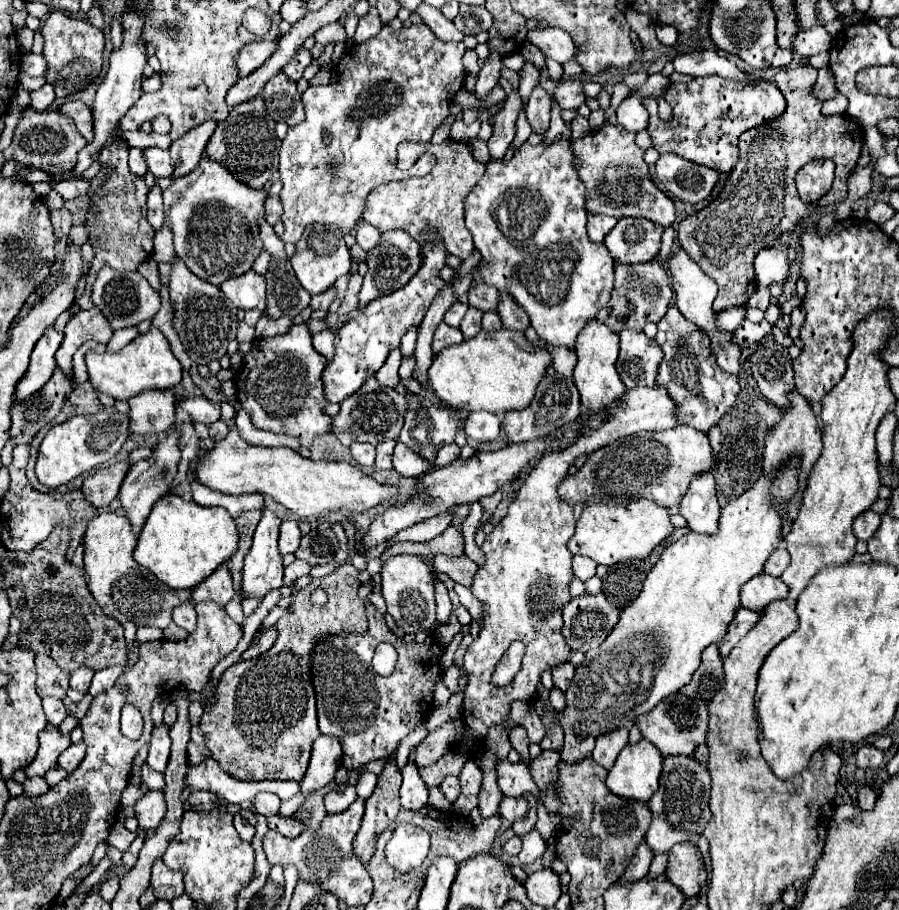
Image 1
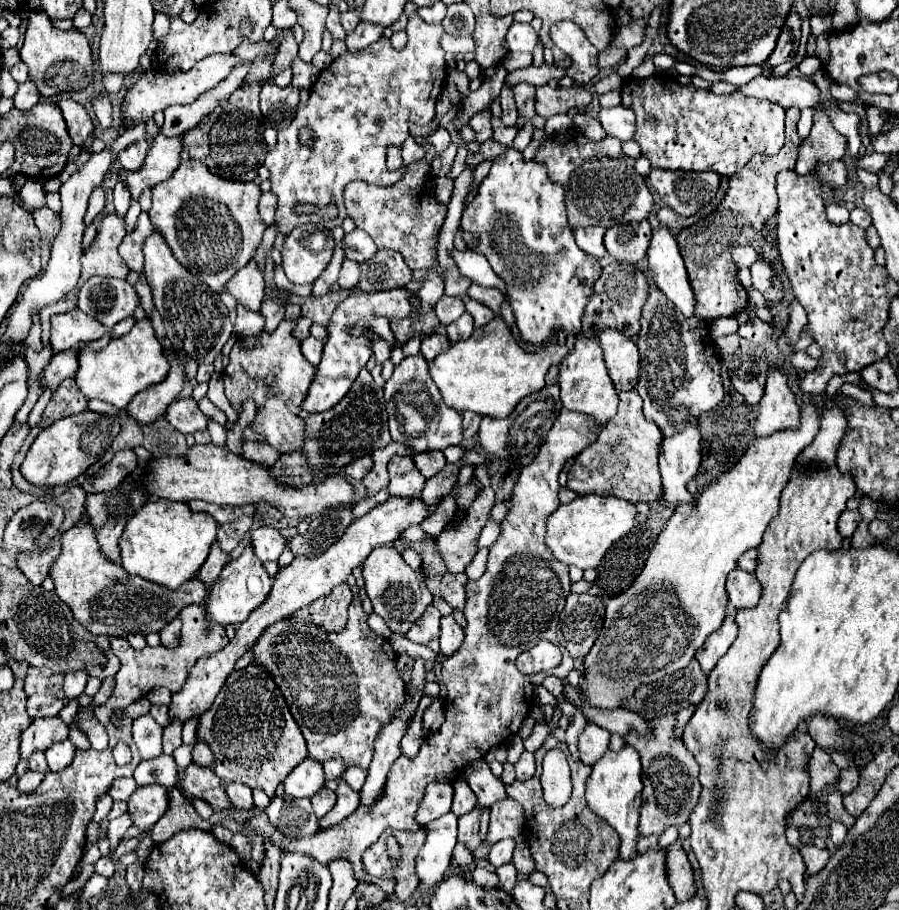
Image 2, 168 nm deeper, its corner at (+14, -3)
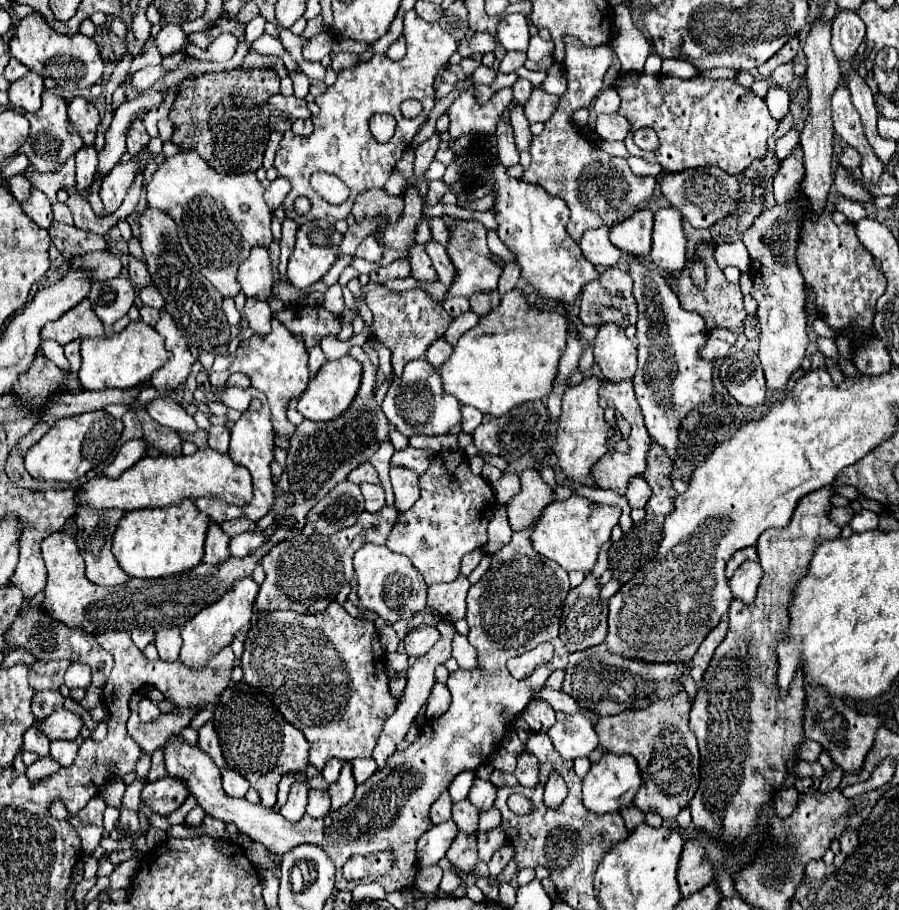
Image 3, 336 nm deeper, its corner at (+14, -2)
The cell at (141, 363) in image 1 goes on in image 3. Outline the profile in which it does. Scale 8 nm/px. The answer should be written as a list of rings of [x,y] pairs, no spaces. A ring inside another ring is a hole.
[[[142,320],[130,322],[122,332],[108,338],[84,338],[82,340],[82,368],[78,372],[80,384],[84,390],[106,390],[120,388],[128,390],[146,382],[158,368],[164,366],[168,350],[164,338]]]

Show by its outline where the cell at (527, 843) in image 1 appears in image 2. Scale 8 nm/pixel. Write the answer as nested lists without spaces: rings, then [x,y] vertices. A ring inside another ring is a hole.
[[[506,863],[506,865],[498,867],[498,869],[496,869],[496,875],[500,877],[500,885],[498,885],[498,887],[502,887],[504,891],[510,893],[510,891],[514,889],[514,885],[516,885],[516,875],[518,875],[514,863]]]

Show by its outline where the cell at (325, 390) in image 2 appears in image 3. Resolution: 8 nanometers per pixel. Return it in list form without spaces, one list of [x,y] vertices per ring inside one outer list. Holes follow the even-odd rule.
[[[344,356],[340,360],[326,362],[320,368],[320,372],[310,380],[308,388],[300,394],[296,410],[308,420],[330,422],[330,420],[338,418],[338,414],[342,414],[342,412],[346,412],[350,408],[350,404],[354,402],[354,396],[356,396],[356,392],[360,388],[360,380],[362,380],[362,366],[352,356]]]

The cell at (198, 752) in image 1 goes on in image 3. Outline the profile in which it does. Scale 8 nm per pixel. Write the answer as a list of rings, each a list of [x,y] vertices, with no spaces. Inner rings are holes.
[[[212,720],[206,722],[200,730],[198,730],[198,748],[202,748],[214,762],[218,768],[226,768],[226,762],[222,758],[222,748],[218,742],[218,734],[214,730]]]

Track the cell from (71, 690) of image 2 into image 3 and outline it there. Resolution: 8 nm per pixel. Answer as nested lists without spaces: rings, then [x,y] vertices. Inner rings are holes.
[[[74,662],[68,670],[66,670],[66,678],[64,678],[68,688],[88,688],[90,686],[90,666],[86,664],[78,664]]]

